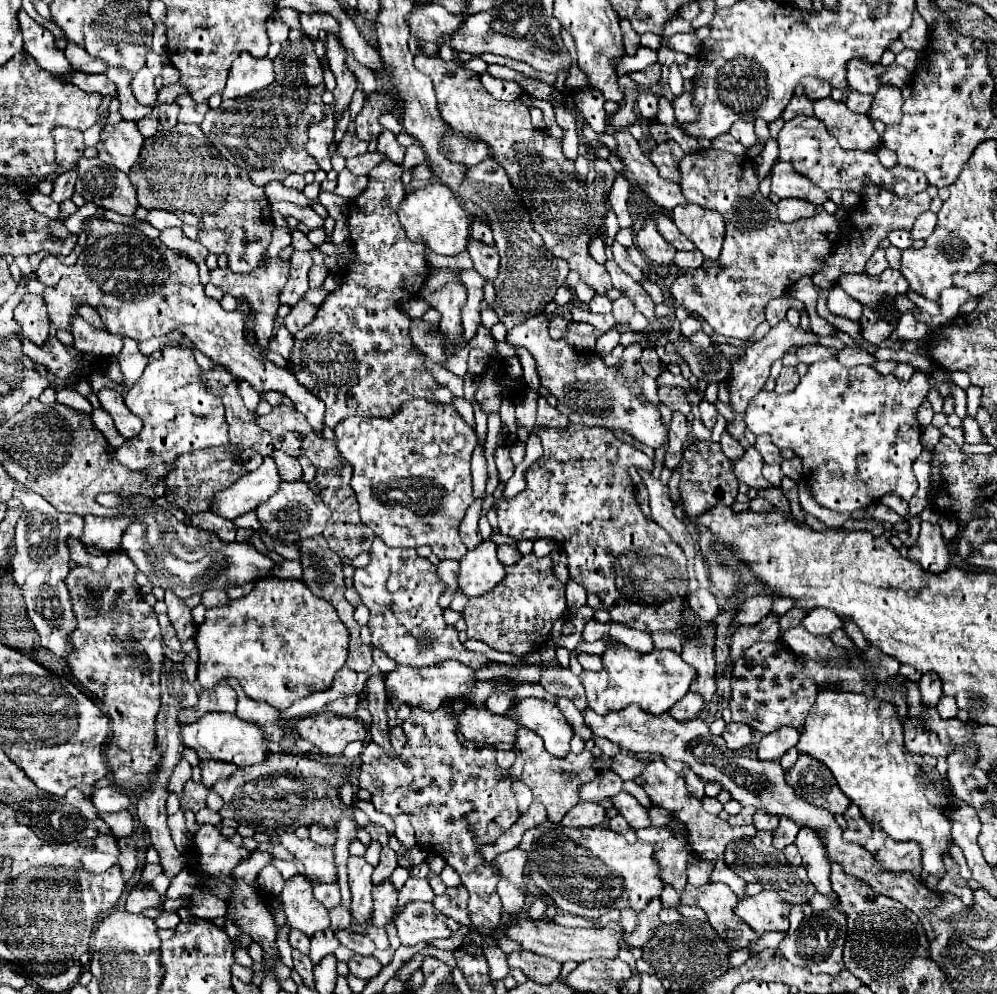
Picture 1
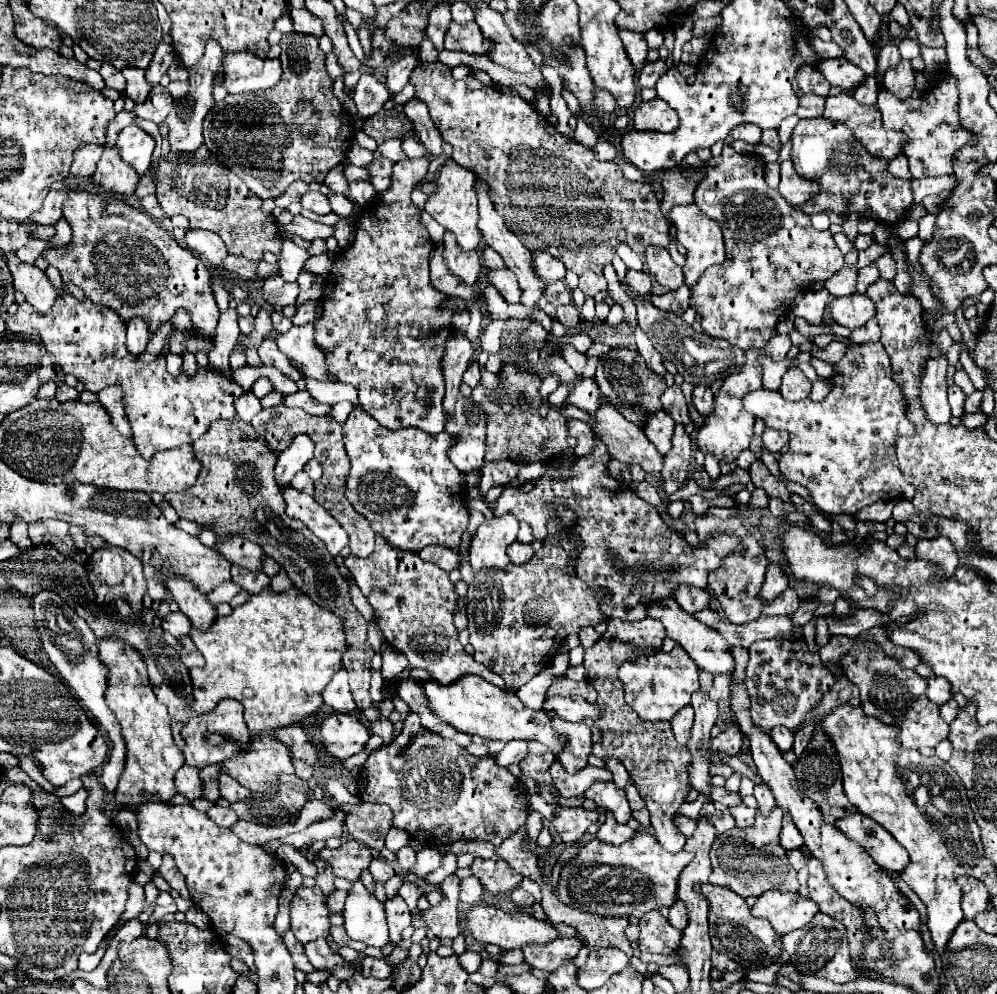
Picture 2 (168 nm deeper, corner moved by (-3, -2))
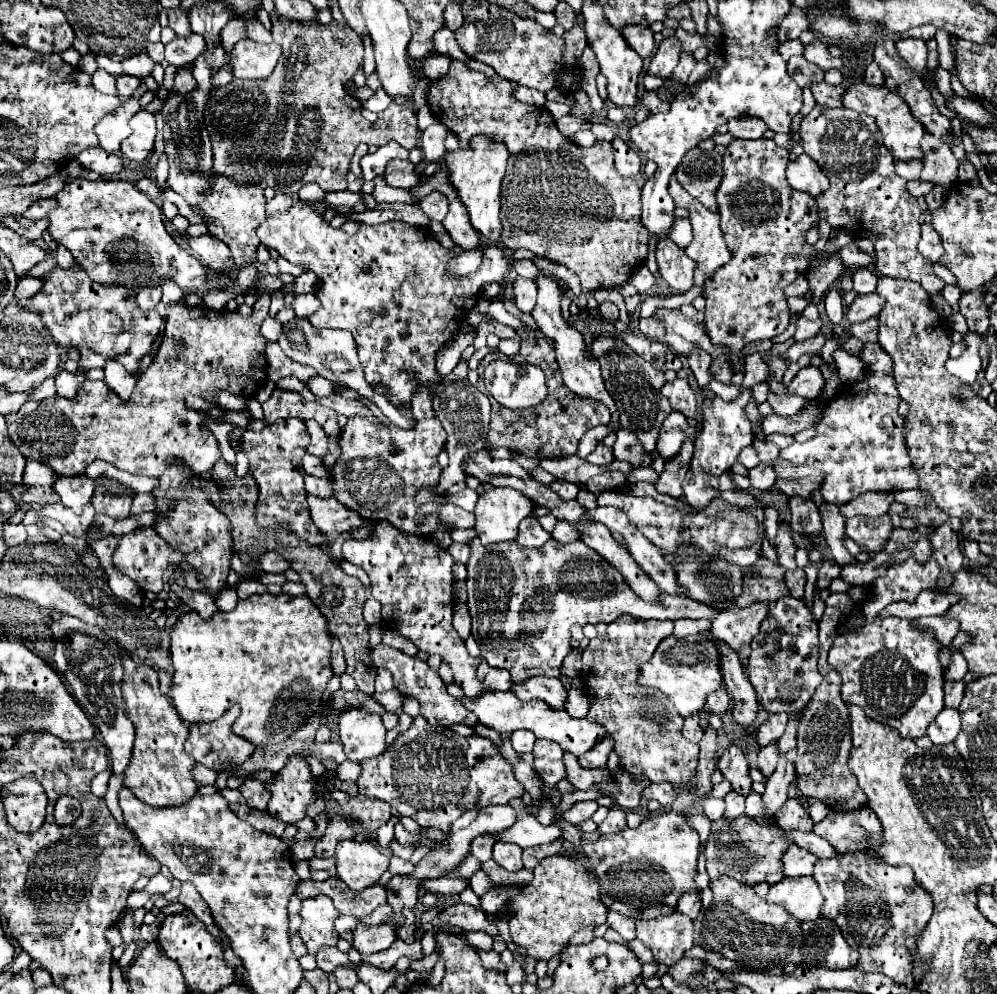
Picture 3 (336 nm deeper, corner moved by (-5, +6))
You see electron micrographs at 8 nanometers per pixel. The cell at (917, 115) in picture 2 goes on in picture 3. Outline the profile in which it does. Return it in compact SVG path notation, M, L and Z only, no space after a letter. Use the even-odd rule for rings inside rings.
M926 130L924 140L920 142L924 148L924 168L922 168L922 180L940 184L944 188L950 188L958 182L958 160L954 158L948 140L936 140L936 136L930 136Z

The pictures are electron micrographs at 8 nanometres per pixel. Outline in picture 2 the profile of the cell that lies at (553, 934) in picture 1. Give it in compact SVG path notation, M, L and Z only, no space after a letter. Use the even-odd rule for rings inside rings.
M476 904L466 912L466 930L480 944L496 944L506 950L520 948L522 944L530 944L530 942L546 944L546 940L558 938L558 932L548 922L538 922L536 918L526 916L526 914L504 914L502 910L484 906L484 904Z

